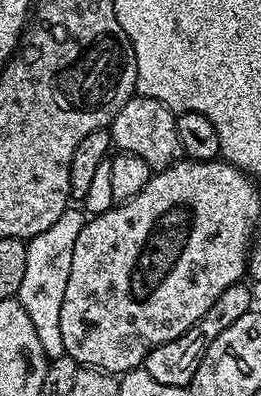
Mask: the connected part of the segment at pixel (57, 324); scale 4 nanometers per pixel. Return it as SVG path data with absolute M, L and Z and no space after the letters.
M75 207L64 209L62 215L38 236L29 238L26 253L26 274L17 293L16 299L30 317L43 351L49 360L65 356L65 344L62 341L61 309L66 289L66 280L70 275L73 259L74 242L82 231L86 220L85 212Z

